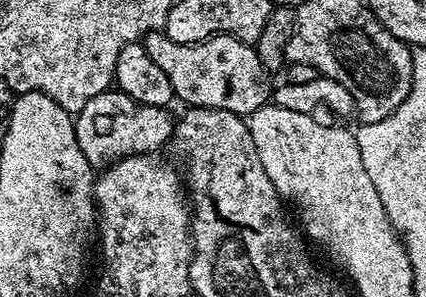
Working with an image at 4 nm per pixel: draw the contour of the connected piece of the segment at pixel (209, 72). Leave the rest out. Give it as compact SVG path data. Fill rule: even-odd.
M154 32L145 35L143 45L147 56L151 56L155 65L167 75L167 80L171 80L174 99L178 103L186 102L186 107L202 106L248 116L267 102L267 73L248 42L241 42L230 34L214 34L202 42L179 44L164 32Z

